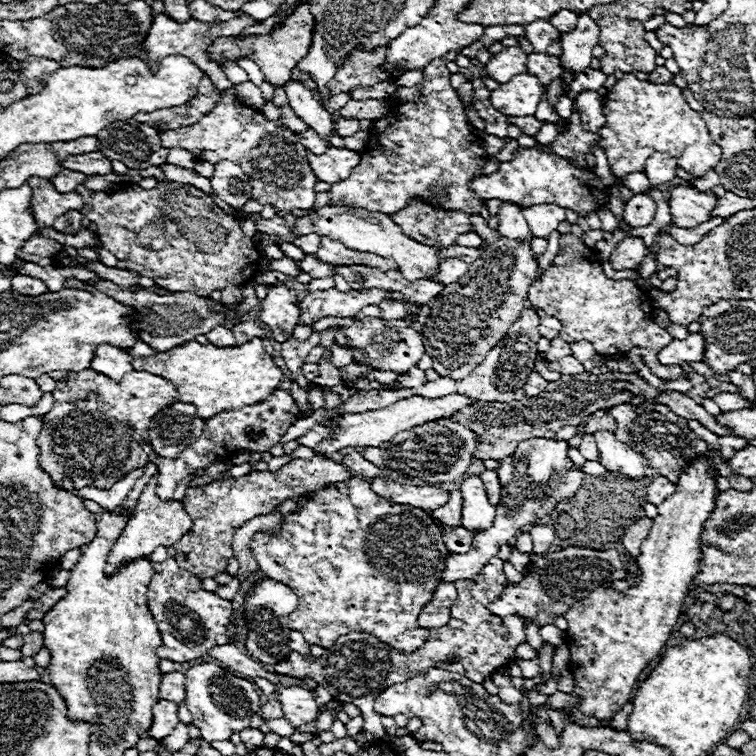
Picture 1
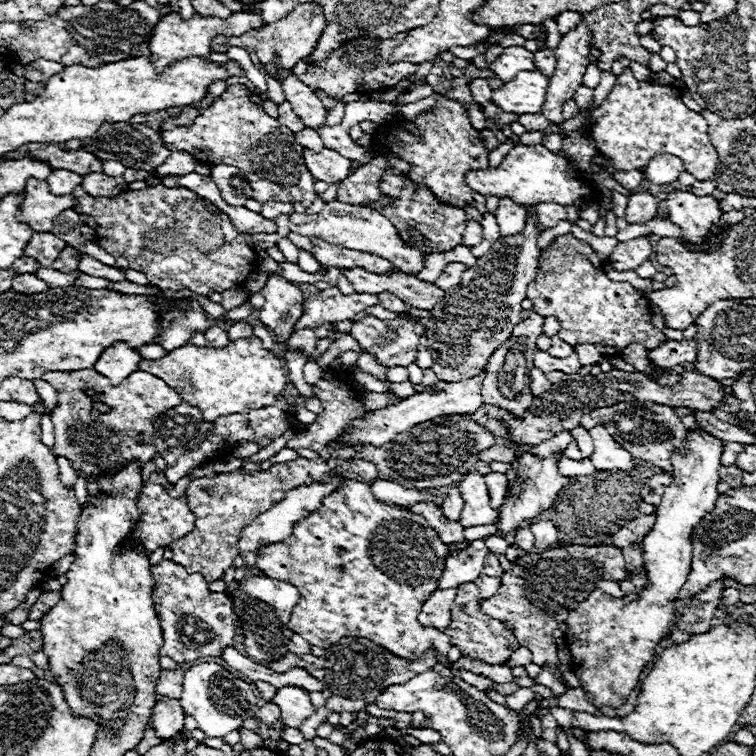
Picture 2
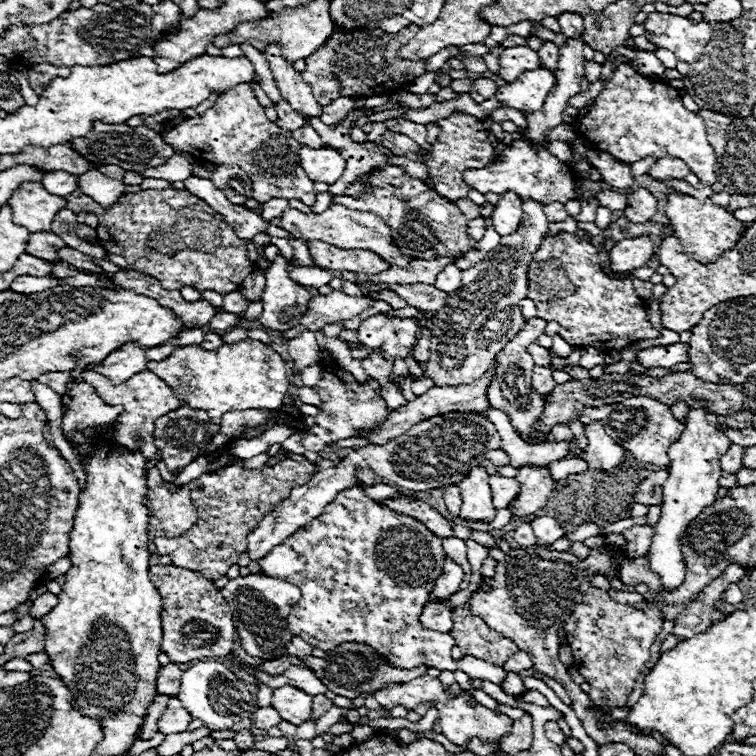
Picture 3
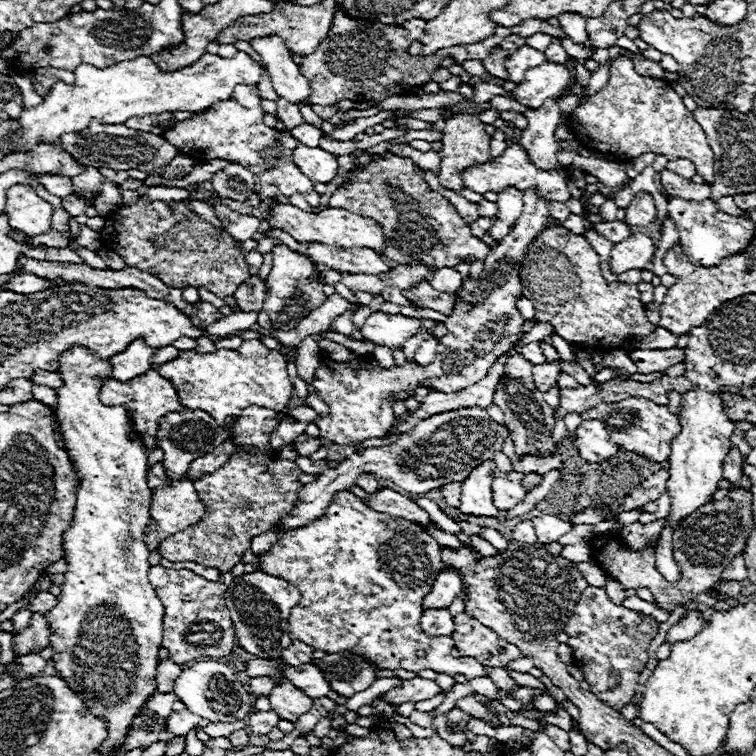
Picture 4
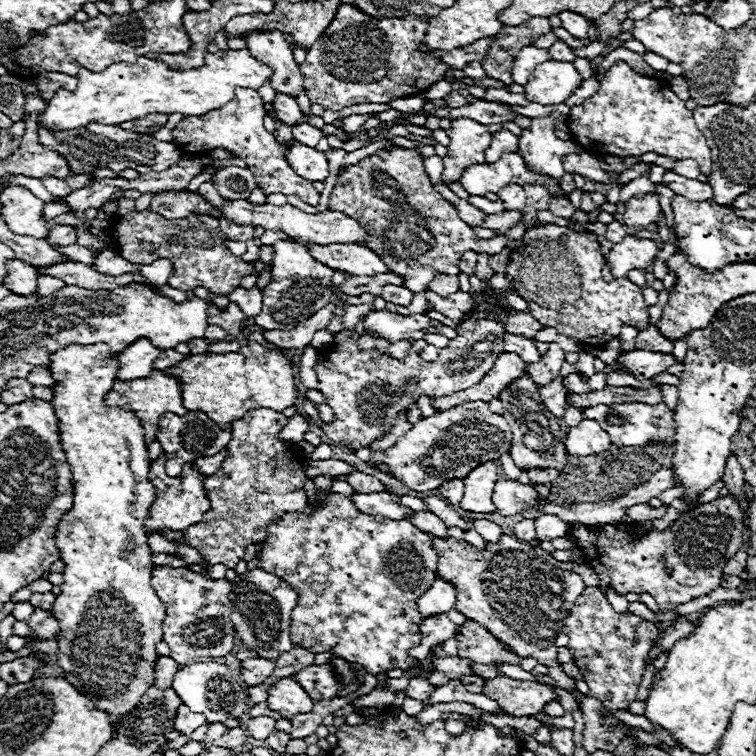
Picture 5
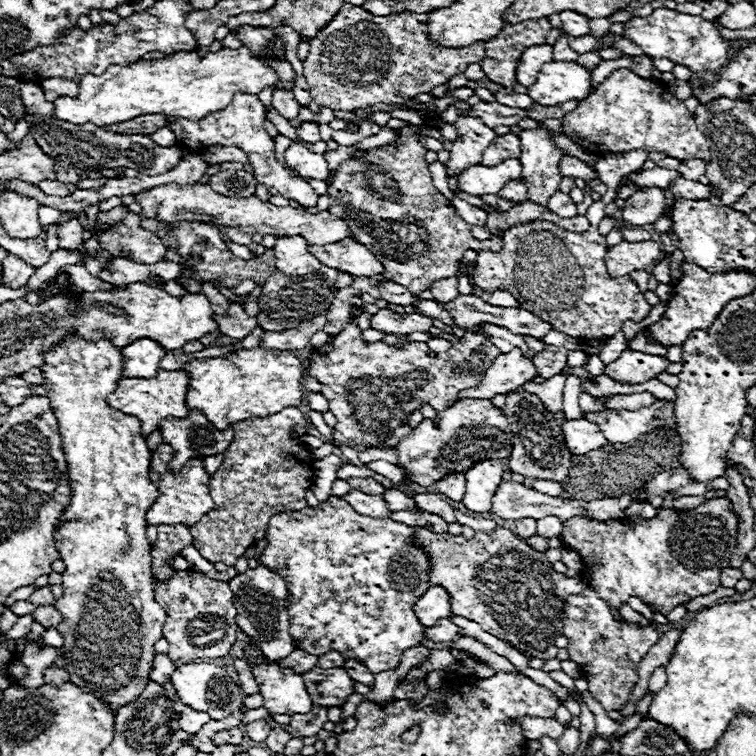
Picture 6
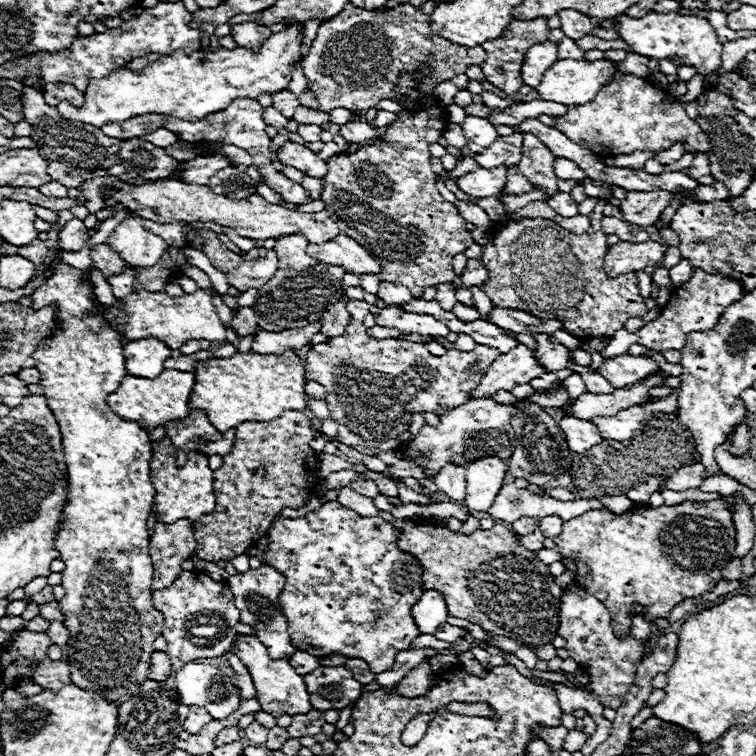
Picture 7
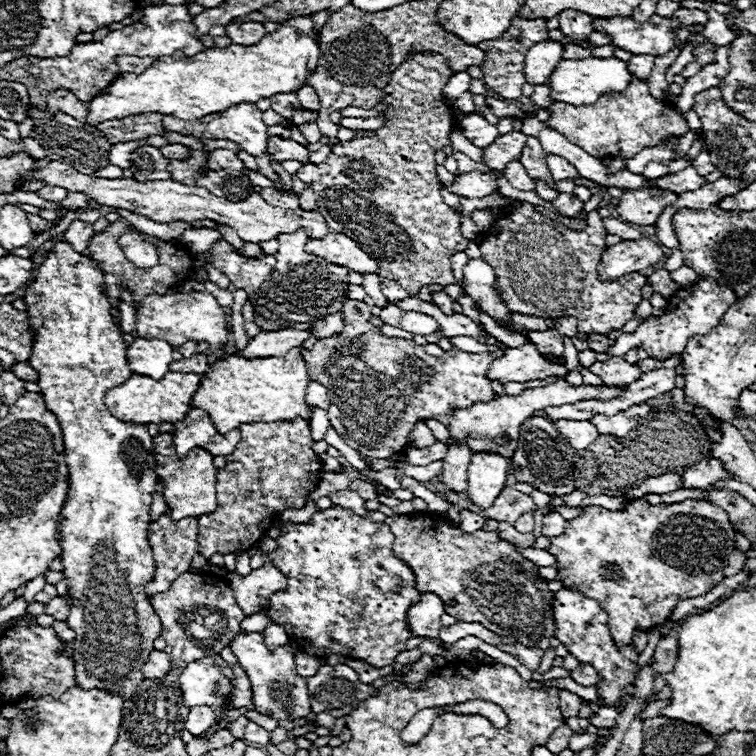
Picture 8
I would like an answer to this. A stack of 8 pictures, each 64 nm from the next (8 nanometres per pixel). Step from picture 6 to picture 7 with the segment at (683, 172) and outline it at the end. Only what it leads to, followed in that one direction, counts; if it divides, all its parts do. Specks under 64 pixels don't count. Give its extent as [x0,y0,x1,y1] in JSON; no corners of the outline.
[686,156,710,180]

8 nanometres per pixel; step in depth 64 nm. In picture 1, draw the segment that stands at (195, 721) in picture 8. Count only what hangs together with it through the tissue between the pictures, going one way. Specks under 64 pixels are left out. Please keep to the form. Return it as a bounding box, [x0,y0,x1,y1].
[148,700,178,740]

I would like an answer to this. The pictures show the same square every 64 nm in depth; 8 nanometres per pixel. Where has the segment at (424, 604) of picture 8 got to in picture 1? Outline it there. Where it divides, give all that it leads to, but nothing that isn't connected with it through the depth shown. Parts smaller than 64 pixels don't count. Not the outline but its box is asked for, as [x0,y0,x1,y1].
[442,438,582,580]

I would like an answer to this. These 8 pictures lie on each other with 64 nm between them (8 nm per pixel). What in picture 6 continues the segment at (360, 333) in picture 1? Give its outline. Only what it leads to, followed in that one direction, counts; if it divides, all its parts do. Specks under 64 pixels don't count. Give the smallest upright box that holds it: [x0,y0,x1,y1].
[370,308,432,336]

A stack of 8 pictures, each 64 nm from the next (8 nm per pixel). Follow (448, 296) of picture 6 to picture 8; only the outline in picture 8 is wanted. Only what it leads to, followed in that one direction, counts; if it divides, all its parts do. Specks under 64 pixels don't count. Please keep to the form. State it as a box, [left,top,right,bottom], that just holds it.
[432,290,454,314]

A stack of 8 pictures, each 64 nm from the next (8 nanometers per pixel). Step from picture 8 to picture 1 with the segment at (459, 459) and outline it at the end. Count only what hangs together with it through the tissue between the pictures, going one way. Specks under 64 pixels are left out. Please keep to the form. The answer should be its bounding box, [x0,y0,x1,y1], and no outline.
[434,490,462,528]

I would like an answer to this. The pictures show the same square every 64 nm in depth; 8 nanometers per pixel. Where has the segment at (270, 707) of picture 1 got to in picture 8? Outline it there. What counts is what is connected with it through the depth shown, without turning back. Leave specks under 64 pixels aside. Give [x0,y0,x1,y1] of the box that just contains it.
[244,722,270,744]

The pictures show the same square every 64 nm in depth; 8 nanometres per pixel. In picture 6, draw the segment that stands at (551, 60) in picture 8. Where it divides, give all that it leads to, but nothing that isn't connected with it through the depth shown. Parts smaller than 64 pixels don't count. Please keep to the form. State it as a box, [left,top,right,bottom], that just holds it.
[516,44,552,86]

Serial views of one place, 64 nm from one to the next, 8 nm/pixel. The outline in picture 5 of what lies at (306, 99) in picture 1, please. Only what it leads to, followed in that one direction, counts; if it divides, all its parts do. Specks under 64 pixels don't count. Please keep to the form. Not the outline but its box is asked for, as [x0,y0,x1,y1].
[244,32,304,96]

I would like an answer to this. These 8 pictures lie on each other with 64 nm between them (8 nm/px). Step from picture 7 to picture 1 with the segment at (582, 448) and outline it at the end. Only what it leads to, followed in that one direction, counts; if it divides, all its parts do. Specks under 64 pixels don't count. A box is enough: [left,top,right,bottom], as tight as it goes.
[594,430,648,478]

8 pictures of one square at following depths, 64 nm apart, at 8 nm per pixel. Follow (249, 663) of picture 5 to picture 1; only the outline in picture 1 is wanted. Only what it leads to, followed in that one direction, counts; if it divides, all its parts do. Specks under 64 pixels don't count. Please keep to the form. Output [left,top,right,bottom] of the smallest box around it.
[272,556,526,738]

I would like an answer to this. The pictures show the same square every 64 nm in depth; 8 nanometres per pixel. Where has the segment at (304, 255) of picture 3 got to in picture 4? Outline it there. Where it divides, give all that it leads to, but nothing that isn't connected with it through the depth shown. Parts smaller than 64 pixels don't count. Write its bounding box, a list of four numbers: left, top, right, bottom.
[265,229,304,253]

